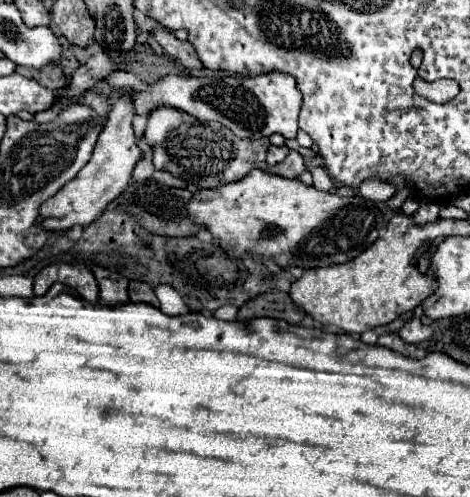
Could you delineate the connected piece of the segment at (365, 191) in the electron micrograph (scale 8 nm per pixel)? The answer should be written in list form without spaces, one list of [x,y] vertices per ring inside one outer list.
[[[371,179],[371,185],[361,185],[359,189],[361,197],[369,199],[369,201],[387,201],[395,195],[395,187],[389,185],[387,181],[379,181],[379,179]]]

